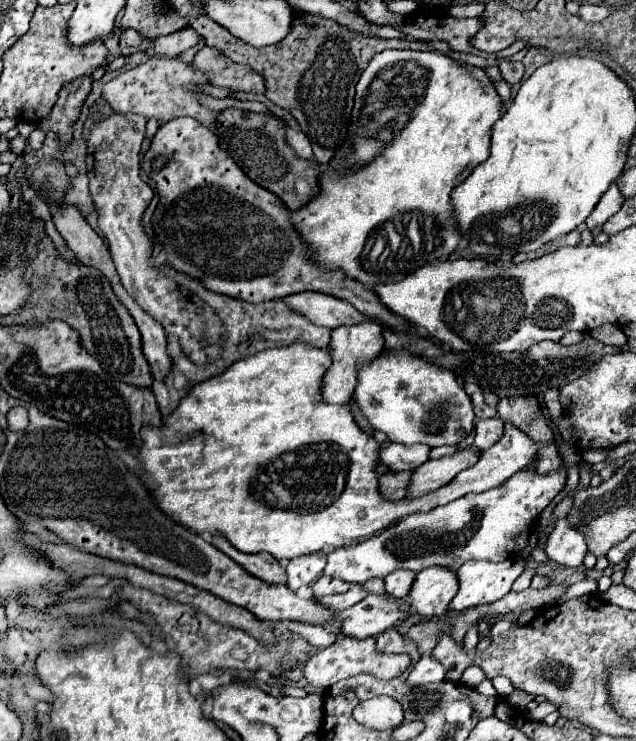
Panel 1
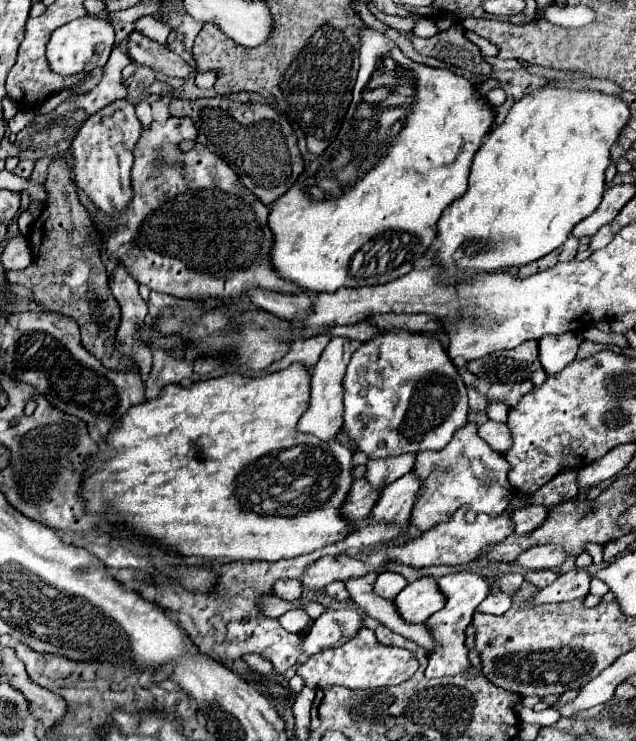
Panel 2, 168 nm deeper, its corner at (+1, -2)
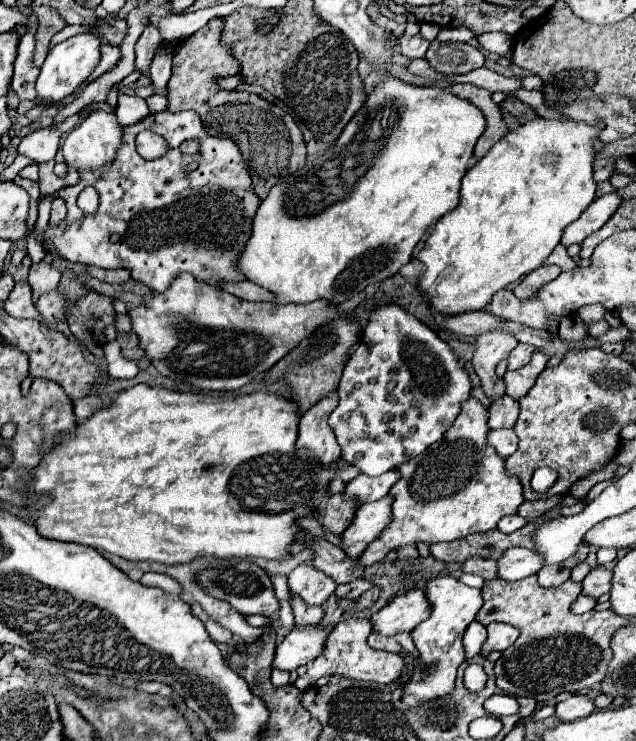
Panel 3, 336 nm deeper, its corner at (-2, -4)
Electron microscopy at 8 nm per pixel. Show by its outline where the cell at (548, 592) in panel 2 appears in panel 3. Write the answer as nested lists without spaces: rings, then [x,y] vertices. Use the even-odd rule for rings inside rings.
[[[603,566],[593,568],[587,574],[587,578],[583,580],[583,594],[593,596],[593,598],[609,594],[611,592],[611,578],[613,578],[613,570],[603,568]]]

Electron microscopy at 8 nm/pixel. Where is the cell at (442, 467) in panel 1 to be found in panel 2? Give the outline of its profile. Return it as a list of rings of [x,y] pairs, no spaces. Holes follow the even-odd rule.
[[[412,470],[398,478],[396,482],[382,488],[380,500],[376,502],[372,510],[372,518],[376,522],[388,522],[388,524],[404,524],[412,516],[412,508],[416,504],[416,498],[420,494],[420,478]]]

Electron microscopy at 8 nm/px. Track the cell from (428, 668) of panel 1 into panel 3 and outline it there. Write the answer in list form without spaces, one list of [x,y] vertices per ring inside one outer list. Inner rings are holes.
[[[447,576],[431,578],[427,582],[425,592],[427,592],[427,600],[431,604],[431,616],[427,620],[423,620],[411,632],[411,638],[419,650],[419,658],[415,662],[409,682],[403,686],[403,704],[407,704],[407,706],[419,706],[423,702],[439,700],[453,692],[457,668],[465,660],[463,632],[475,620],[477,612],[483,606],[481,590],[469,588],[451,576],[449,578]]]

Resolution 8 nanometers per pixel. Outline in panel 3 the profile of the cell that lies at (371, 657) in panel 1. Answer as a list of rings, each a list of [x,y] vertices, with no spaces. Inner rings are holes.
[[[347,618],[347,620],[341,620],[329,632],[329,636],[325,640],[323,654],[317,656],[315,662],[309,664],[307,672],[301,678],[297,678],[295,686],[299,690],[307,690],[325,674],[329,674],[329,676],[341,674],[341,676],[347,676],[347,678],[367,680],[367,682],[377,682],[377,684],[391,684],[391,682],[395,682],[401,676],[403,658],[399,654],[379,652],[379,650],[369,648],[369,644],[367,644],[367,636],[369,634],[371,634],[371,622],[367,618]]]

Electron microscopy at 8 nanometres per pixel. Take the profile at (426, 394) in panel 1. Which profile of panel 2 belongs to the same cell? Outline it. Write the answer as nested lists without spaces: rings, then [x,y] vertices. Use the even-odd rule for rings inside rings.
[[[388,330],[352,354],[344,376],[342,428],[368,458],[442,450],[466,422],[466,386],[440,340],[432,334]]]

